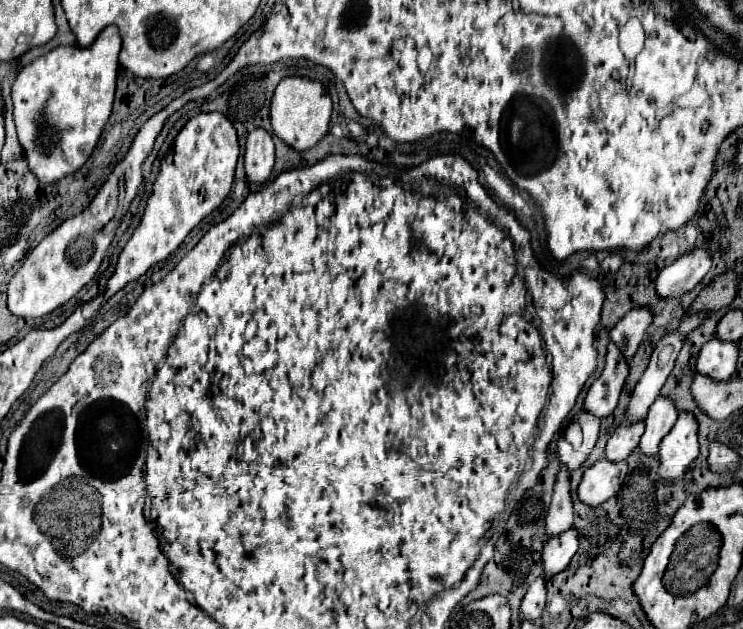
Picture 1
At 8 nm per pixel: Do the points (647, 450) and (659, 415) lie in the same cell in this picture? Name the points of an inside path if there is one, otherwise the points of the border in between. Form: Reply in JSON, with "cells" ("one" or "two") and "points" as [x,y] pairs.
{"cells":"one","points":[[657,433]]}

